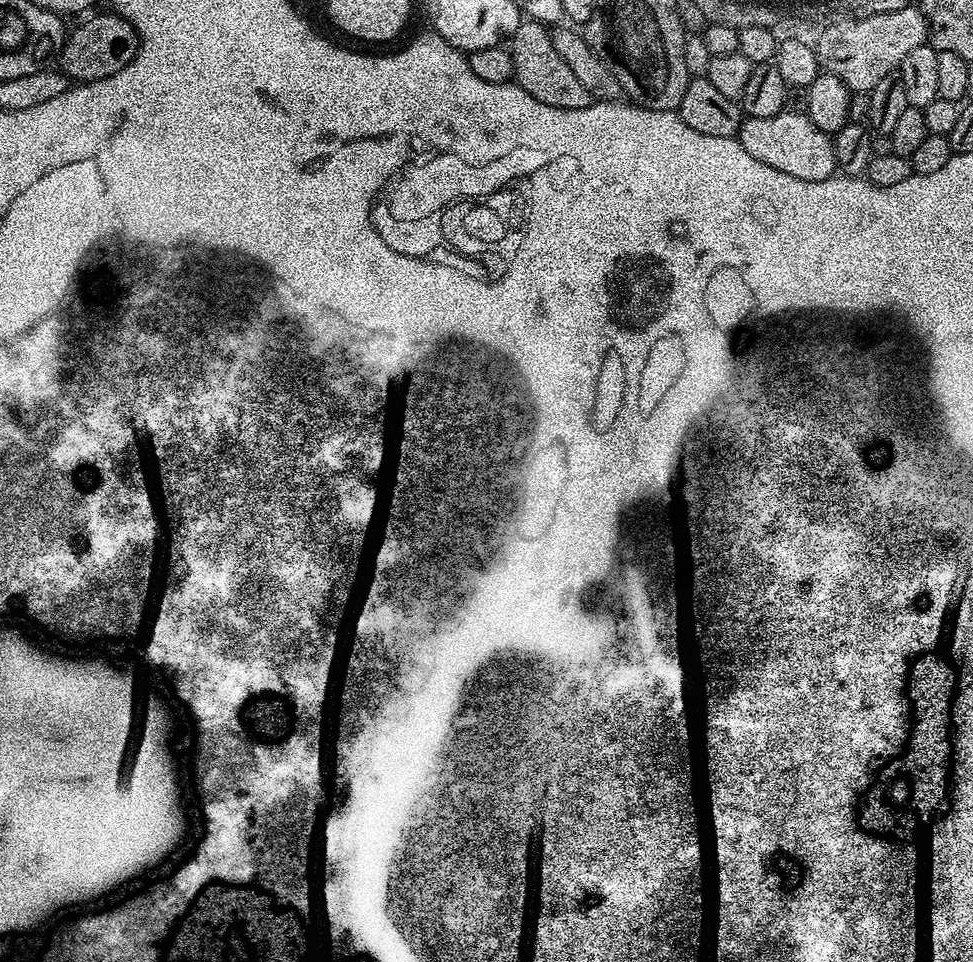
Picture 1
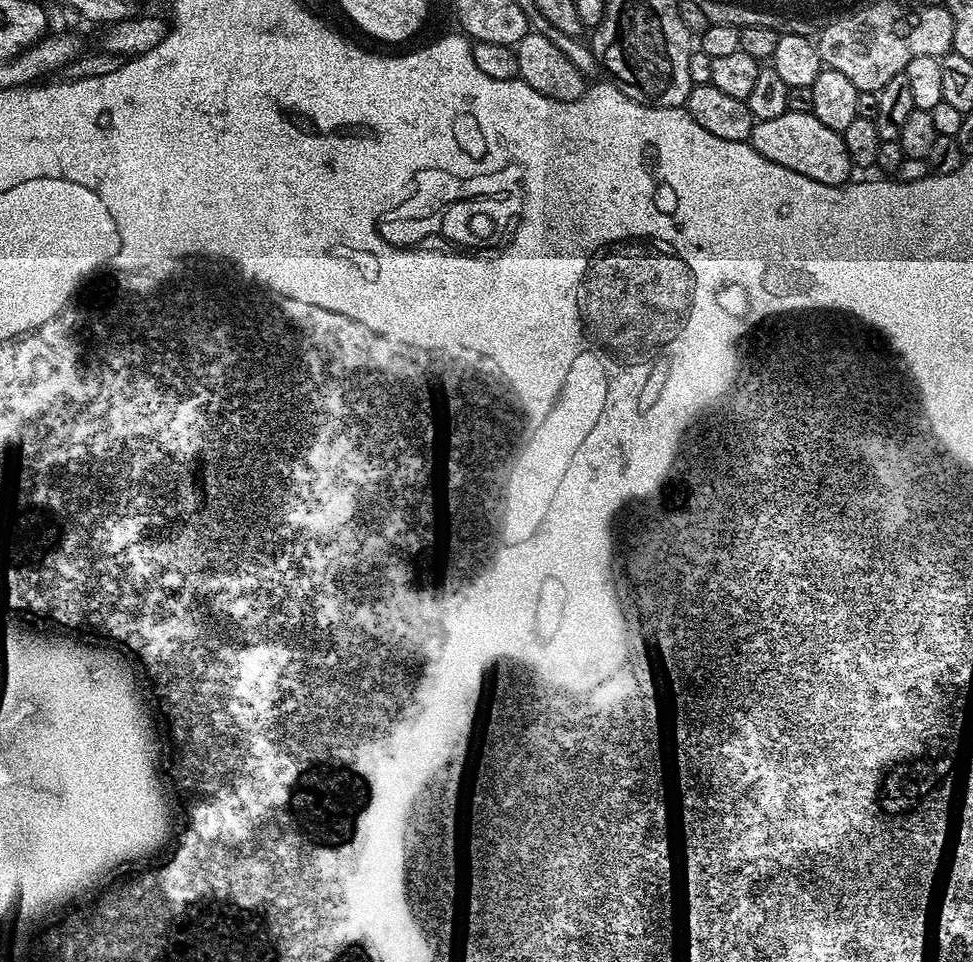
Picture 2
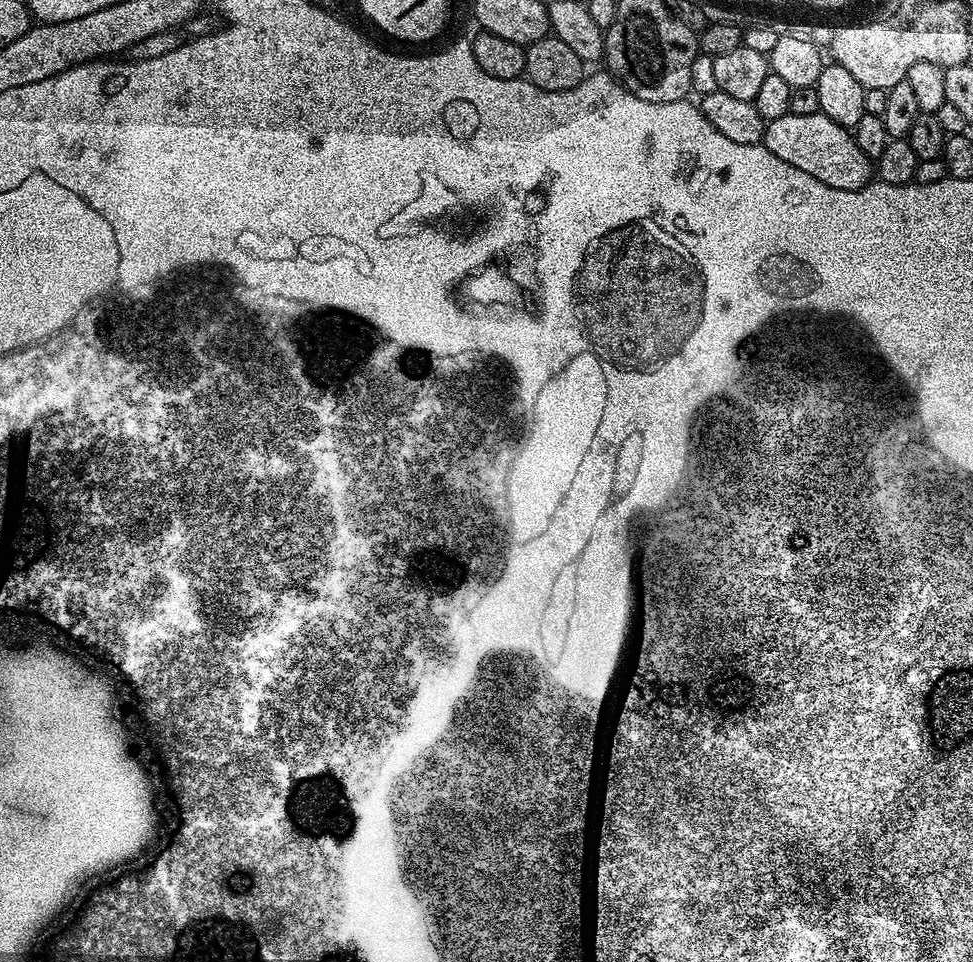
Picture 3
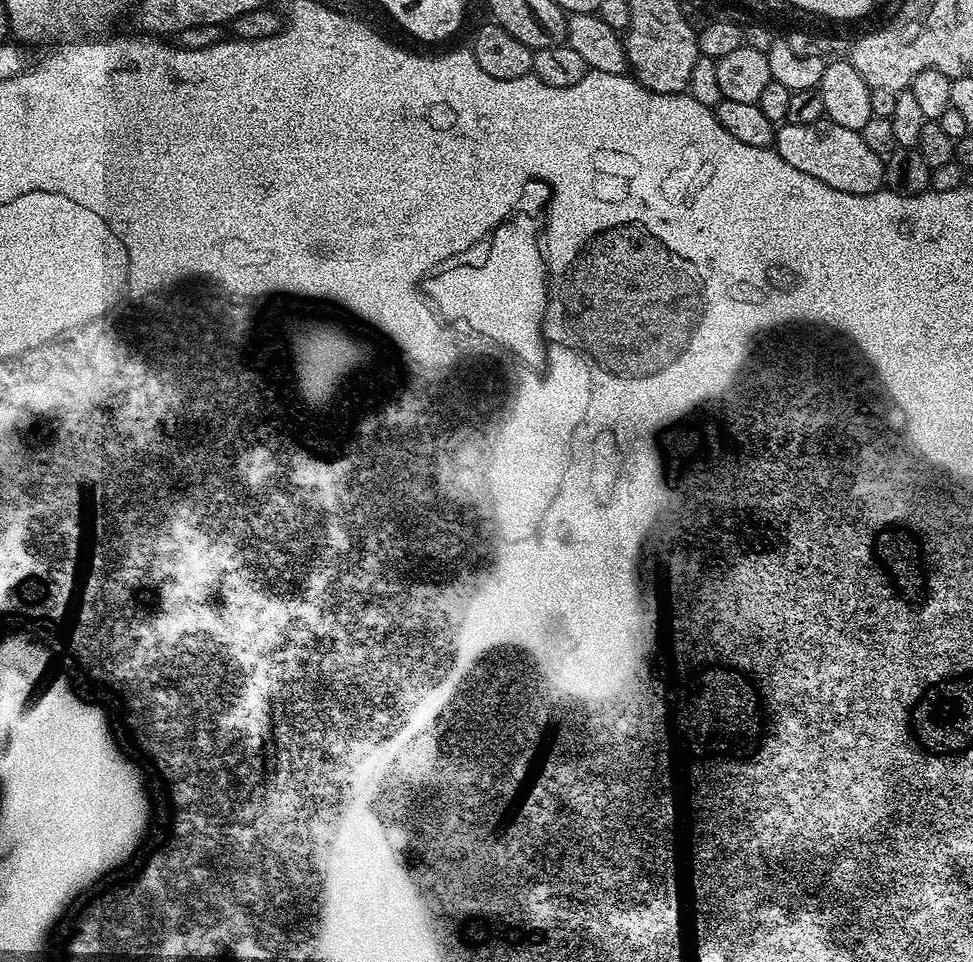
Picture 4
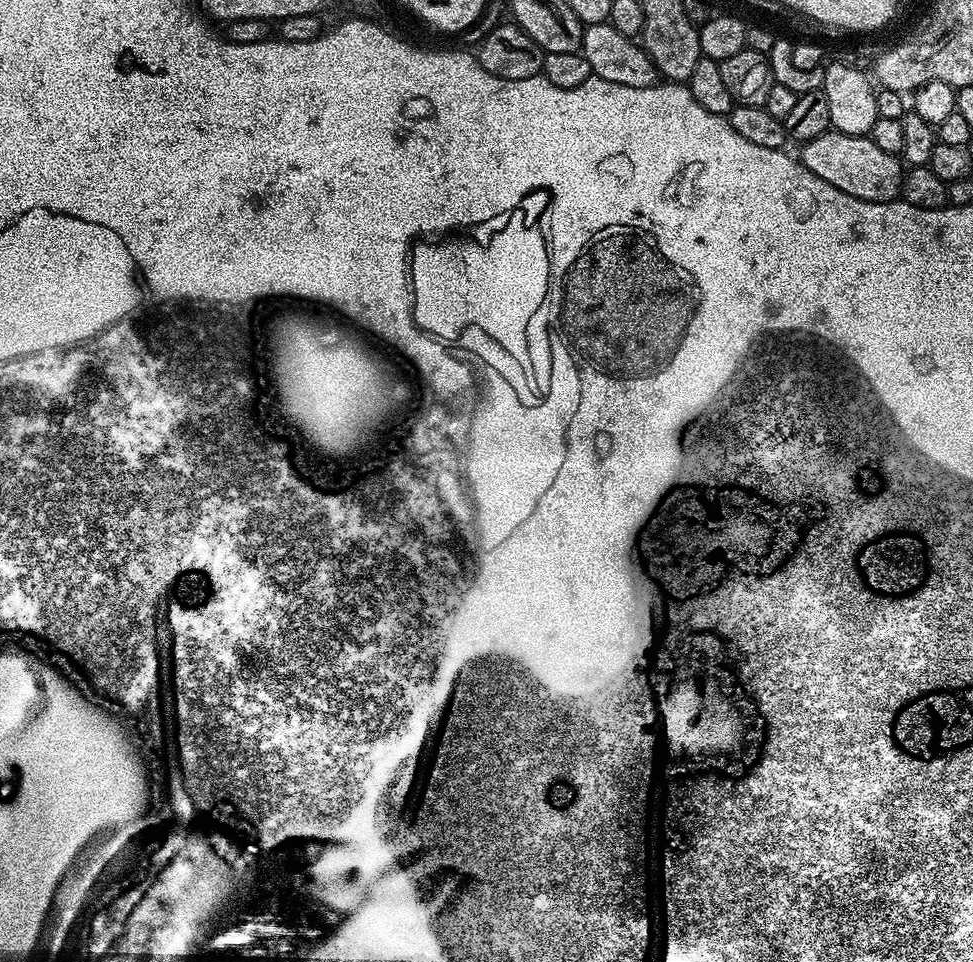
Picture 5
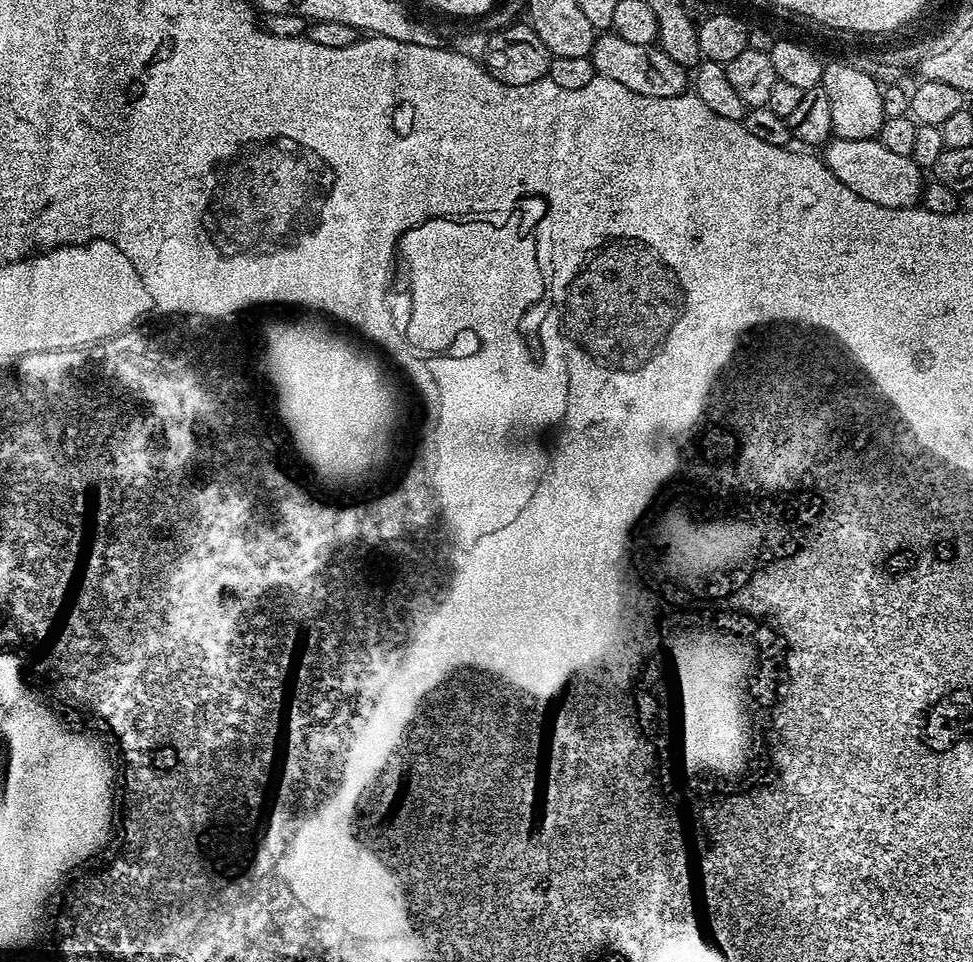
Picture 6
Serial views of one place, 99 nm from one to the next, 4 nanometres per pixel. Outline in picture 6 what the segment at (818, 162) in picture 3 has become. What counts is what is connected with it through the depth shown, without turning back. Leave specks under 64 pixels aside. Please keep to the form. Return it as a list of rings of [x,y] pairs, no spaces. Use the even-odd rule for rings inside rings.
[[[836,138],[827,145],[826,150],[828,153],[823,153],[822,159],[828,165],[828,169],[834,174],[834,178],[838,178],[838,182],[850,186],[850,190],[854,190],[858,198],[866,198],[866,202],[874,202],[874,206],[886,206],[887,208],[915,208],[921,203],[926,187],[925,173],[912,161],[911,156],[894,154],[891,150],[886,150],[886,146],[882,146],[876,138],[871,140]]]

